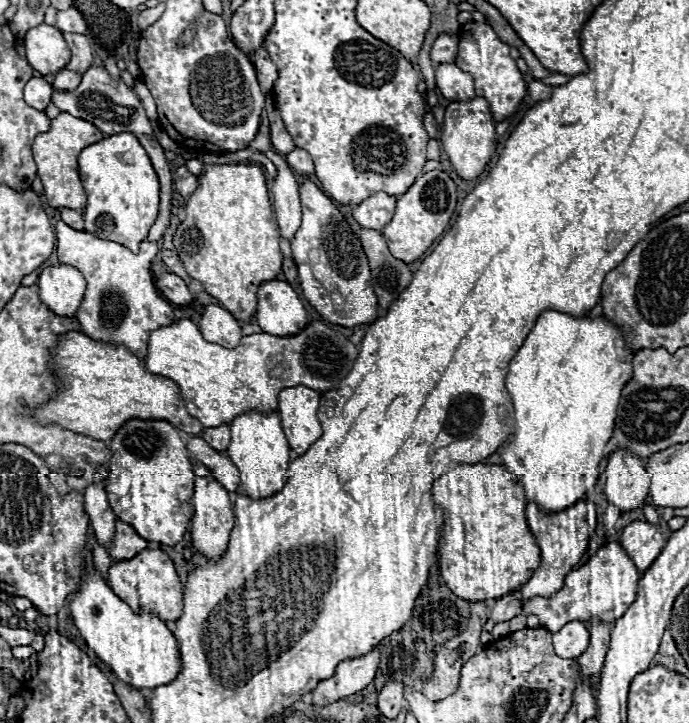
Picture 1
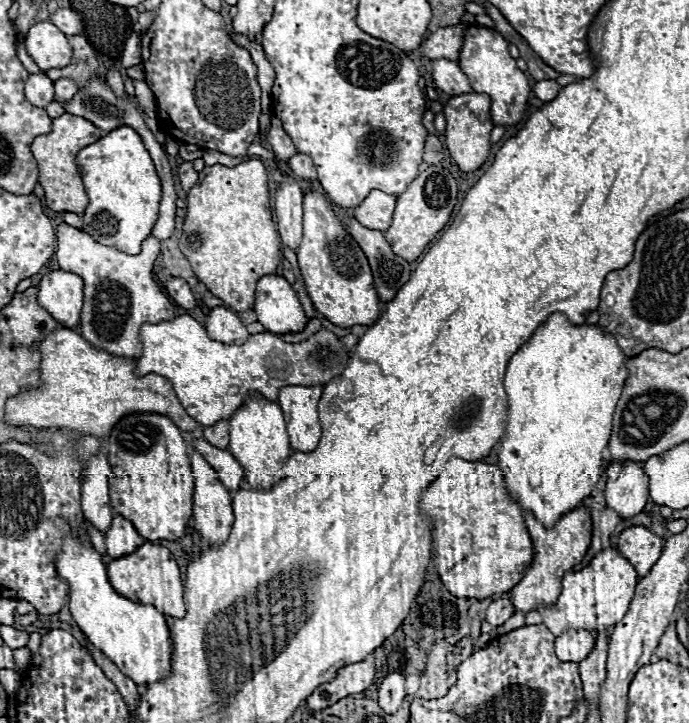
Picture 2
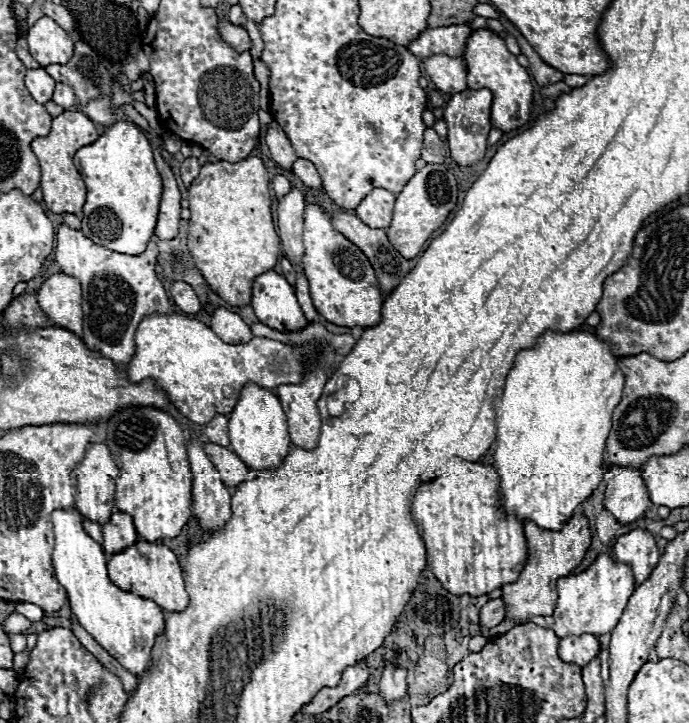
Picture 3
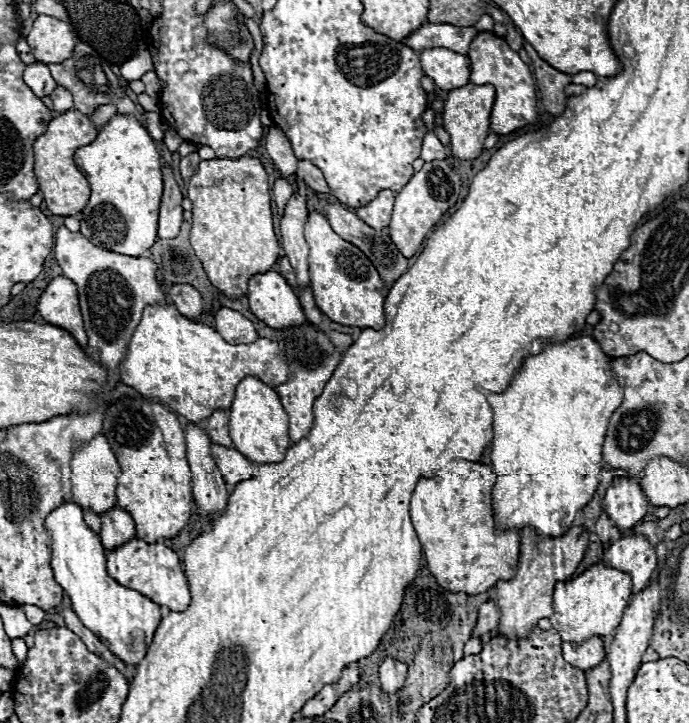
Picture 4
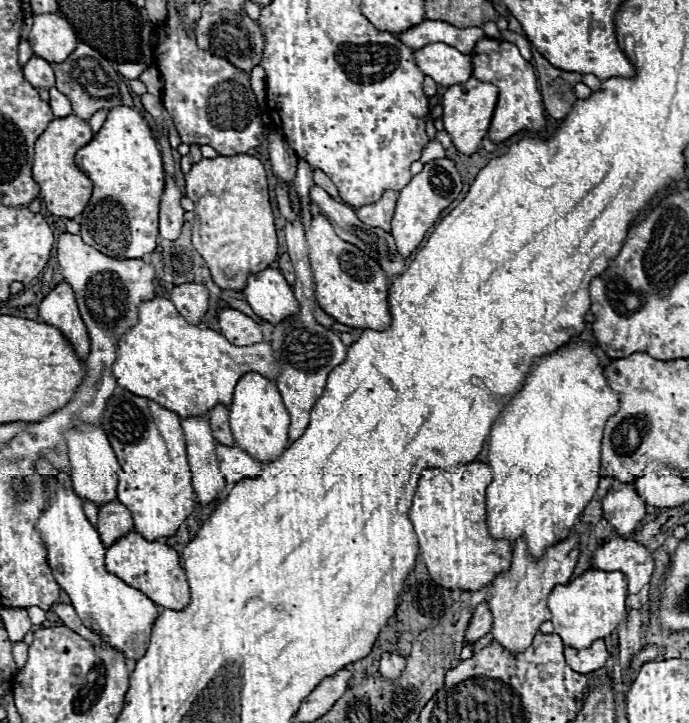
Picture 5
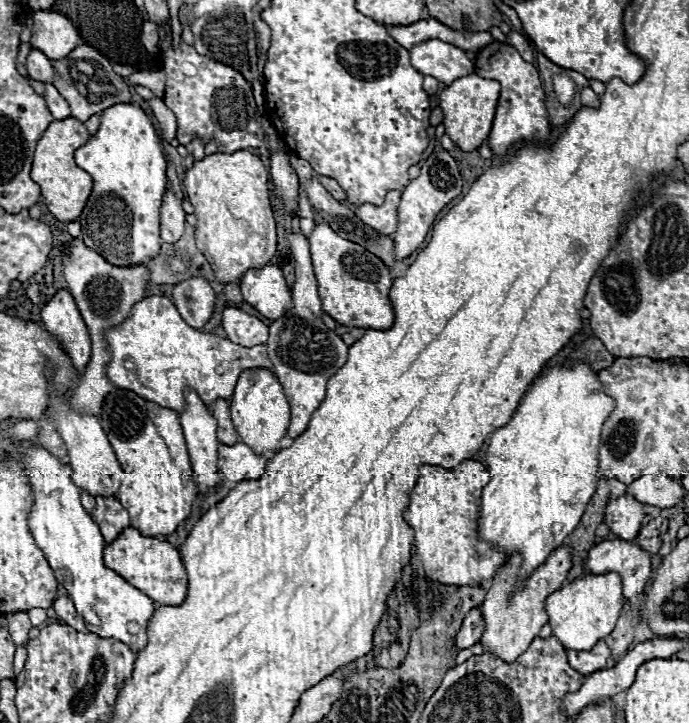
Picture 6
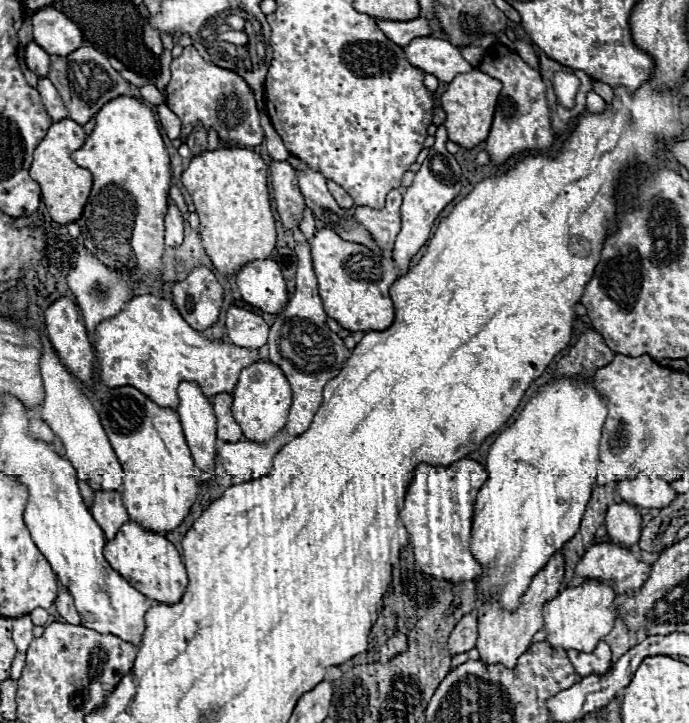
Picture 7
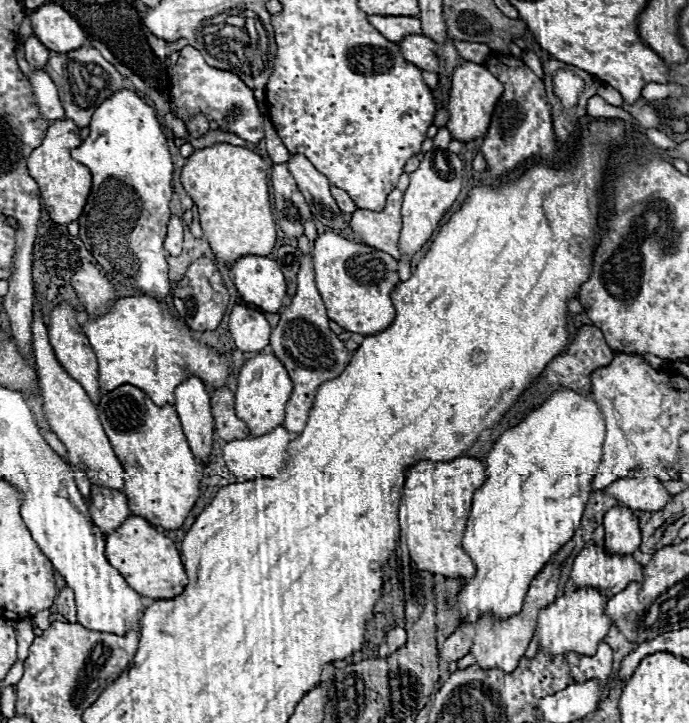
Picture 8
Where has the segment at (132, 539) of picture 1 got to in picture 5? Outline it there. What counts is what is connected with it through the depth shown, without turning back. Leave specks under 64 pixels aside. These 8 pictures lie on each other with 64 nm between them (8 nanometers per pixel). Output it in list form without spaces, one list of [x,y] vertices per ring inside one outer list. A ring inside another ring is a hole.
[[[116,500],[100,506],[100,510],[98,510],[98,532],[100,532],[104,546],[114,544],[122,536],[126,536],[126,532],[132,532],[132,530],[134,530],[132,528],[132,516],[130,516],[126,506],[122,506]]]

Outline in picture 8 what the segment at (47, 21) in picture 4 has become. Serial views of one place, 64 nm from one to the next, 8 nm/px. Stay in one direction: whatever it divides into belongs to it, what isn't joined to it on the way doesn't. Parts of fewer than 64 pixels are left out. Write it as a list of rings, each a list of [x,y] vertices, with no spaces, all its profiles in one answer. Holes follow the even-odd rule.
[[[44,4],[30,14],[34,34],[52,52],[72,52],[82,48],[86,34],[82,26],[58,4]]]

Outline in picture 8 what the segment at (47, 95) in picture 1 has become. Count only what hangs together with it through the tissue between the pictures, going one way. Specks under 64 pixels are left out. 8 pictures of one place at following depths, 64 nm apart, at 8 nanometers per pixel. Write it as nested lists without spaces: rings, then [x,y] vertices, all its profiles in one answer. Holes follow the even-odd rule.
[[[34,34],[24,42],[24,48],[26,48],[26,60],[32,68],[44,68],[46,66],[50,50],[44,48],[42,42]]]

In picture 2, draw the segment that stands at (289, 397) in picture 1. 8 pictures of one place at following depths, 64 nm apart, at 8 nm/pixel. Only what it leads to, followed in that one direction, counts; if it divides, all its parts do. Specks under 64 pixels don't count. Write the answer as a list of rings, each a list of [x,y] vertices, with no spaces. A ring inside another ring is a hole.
[[[284,386],[278,394],[286,428],[290,434],[290,446],[300,452],[310,452],[322,438],[318,420],[318,400],[322,386]]]

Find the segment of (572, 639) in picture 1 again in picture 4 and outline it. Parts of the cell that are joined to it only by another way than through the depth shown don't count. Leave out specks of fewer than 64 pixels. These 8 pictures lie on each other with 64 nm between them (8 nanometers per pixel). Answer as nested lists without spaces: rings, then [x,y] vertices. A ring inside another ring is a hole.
[[[596,636],[590,638],[590,640],[586,640],[580,646],[564,642],[562,644],[562,654],[564,654],[564,660],[568,664],[572,664],[574,668],[580,668],[580,670],[590,670],[590,668],[598,666],[606,658],[604,644]]]

